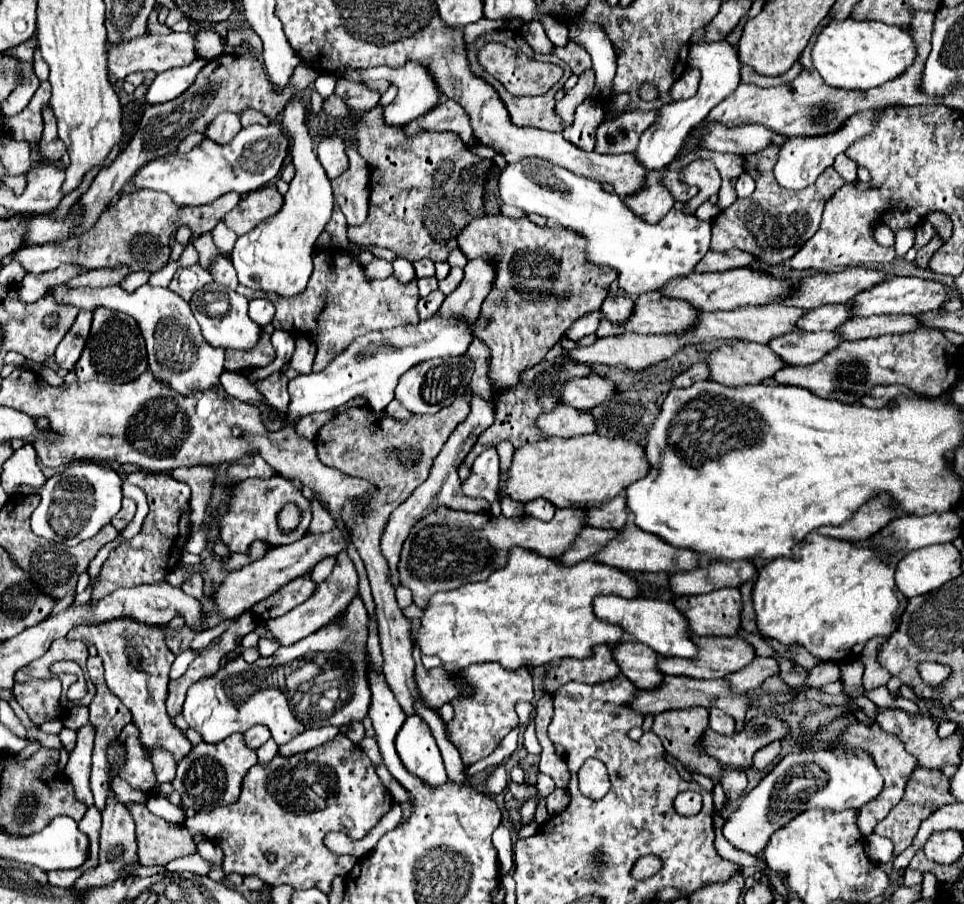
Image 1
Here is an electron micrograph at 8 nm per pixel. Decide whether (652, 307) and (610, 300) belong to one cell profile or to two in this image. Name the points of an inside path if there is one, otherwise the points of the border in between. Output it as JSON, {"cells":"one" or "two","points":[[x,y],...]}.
{"cells":"two","points":[[603,316],[607,317],[611,322],[623,323],[628,318],[628,315],[632,314],[632,307],[634,307],[634,299]]}

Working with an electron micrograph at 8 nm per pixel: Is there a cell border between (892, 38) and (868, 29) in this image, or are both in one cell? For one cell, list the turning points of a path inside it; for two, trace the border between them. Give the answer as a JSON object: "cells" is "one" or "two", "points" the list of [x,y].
{"cells":"one","points":[[884,42]]}

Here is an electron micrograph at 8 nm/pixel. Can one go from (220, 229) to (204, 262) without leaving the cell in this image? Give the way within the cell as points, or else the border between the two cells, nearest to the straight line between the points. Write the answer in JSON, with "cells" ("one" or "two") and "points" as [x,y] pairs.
{"cells":"two","points":[[211,232],[211,234],[213,235],[213,240],[217,245],[217,248],[219,248],[219,250],[223,251],[224,253],[230,253]]}

